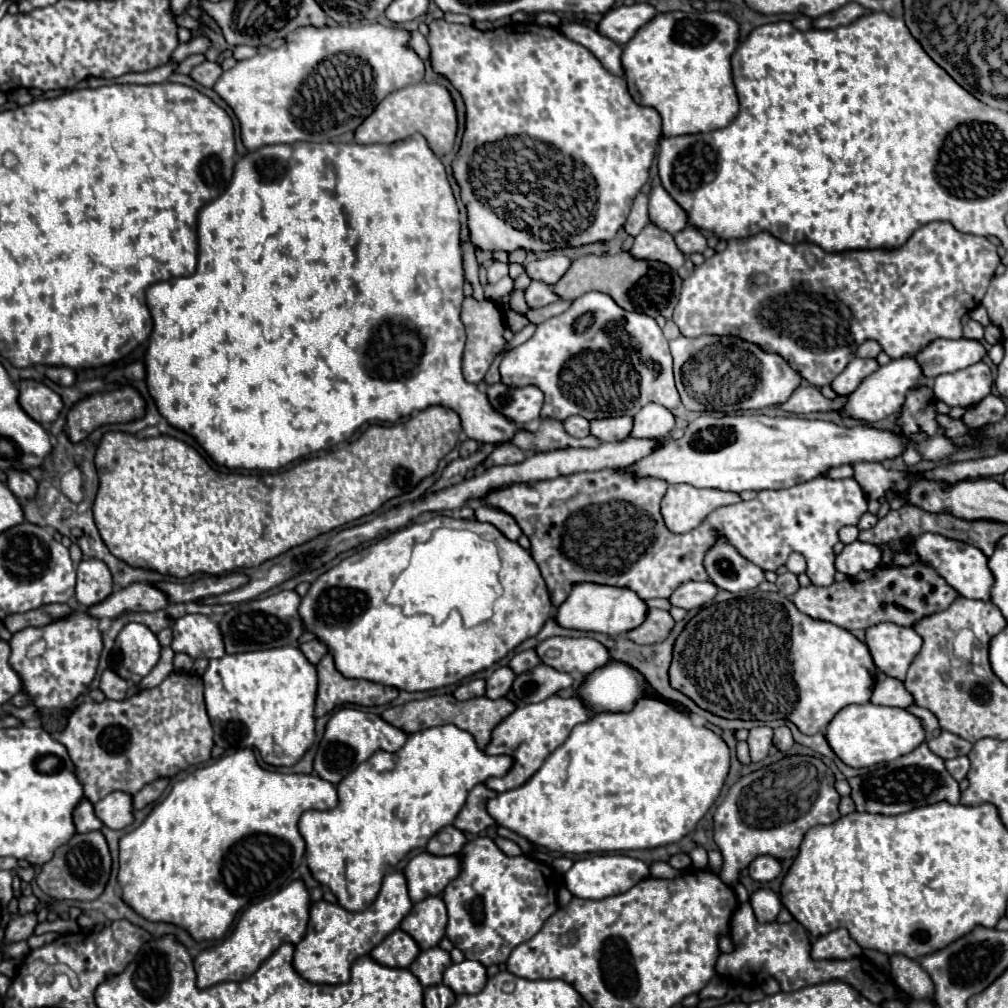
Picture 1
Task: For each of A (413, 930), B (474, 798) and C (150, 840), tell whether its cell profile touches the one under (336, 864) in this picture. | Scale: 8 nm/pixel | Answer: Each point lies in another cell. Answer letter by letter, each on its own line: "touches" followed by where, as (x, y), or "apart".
A: apart
B: touches (465, 800)
C: touches (318, 810)

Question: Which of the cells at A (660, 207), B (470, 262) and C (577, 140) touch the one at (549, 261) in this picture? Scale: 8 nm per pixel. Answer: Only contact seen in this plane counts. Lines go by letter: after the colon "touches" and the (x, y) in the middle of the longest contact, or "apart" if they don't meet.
A: apart
B: apart
C: touches (546, 252)

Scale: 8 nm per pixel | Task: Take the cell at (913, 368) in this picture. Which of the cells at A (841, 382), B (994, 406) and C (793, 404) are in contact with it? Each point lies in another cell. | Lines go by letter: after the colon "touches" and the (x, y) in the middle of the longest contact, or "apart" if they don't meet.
A: touches (863, 380)
B: apart
C: touches (845, 403)

